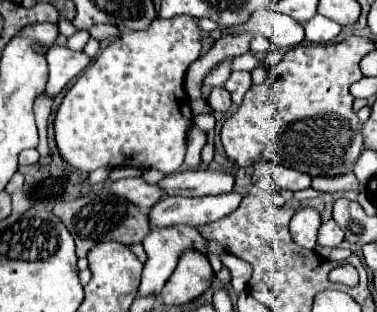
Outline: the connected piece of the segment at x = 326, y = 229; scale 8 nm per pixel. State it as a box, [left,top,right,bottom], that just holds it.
[318,219,344,247]

